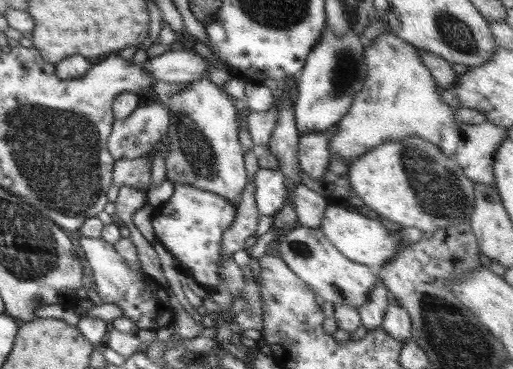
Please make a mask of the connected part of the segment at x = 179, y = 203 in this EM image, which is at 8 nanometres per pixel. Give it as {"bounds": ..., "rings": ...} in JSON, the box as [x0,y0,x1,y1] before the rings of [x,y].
{"bounds":[151,184,237,289],"rings":[[[174,184],[171,198],[161,204],[151,216],[151,225],[158,242],[179,261],[203,289],[220,289],[220,266],[222,265],[221,241],[224,231],[235,221],[237,206],[221,194],[199,189],[189,184]]]}

